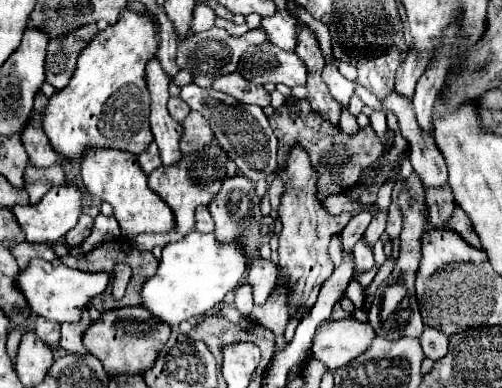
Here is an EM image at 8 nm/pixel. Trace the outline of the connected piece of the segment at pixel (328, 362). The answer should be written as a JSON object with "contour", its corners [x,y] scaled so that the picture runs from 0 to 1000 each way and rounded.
{"contour":[[[707,820],[651,825],[631,845],[620,887],[620,912],[655,954],[667,954],[727,907],[743,871],[743,845],[735,835],[711,830]]]}

